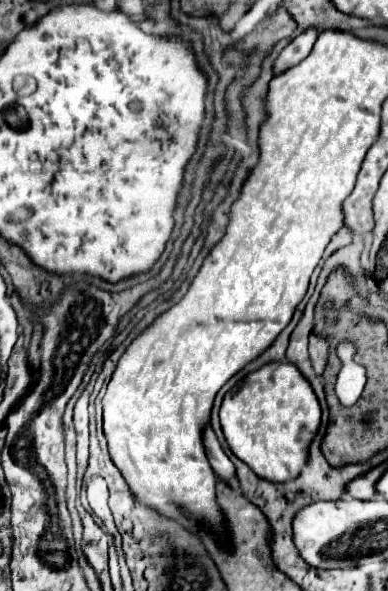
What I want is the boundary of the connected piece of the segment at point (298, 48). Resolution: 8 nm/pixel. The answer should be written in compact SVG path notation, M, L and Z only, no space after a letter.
M313 28L307 30L307 32L303 32L301 36L297 36L297 38L279 54L279 58L275 60L275 64L273 64L273 74L277 76L277 74L283 72L285 68L291 68L291 66L299 64L301 60L305 60L307 54L311 52L315 40L317 40L317 30L313 30Z

